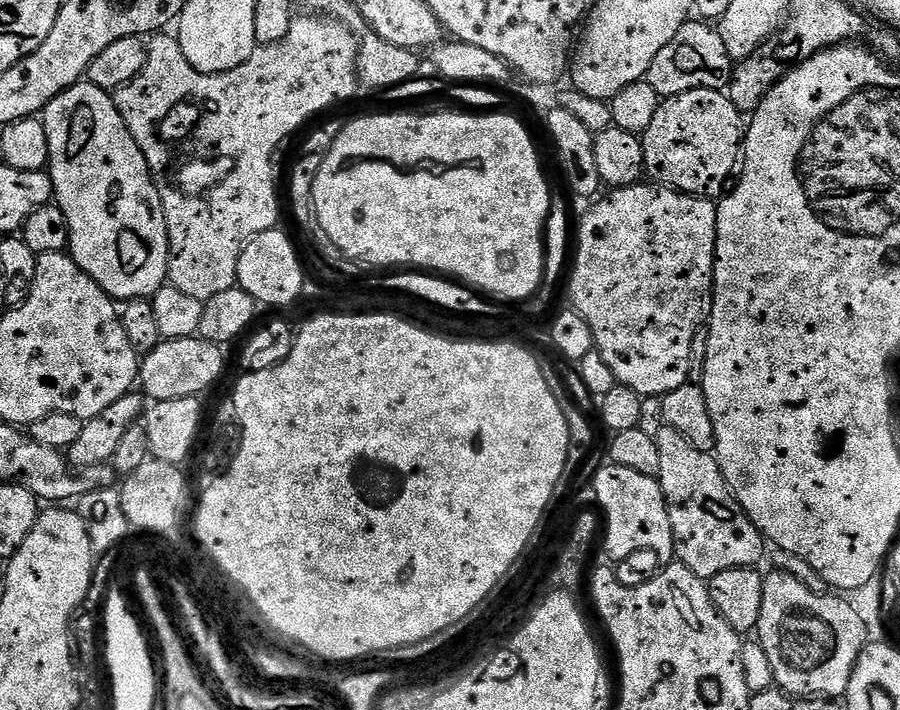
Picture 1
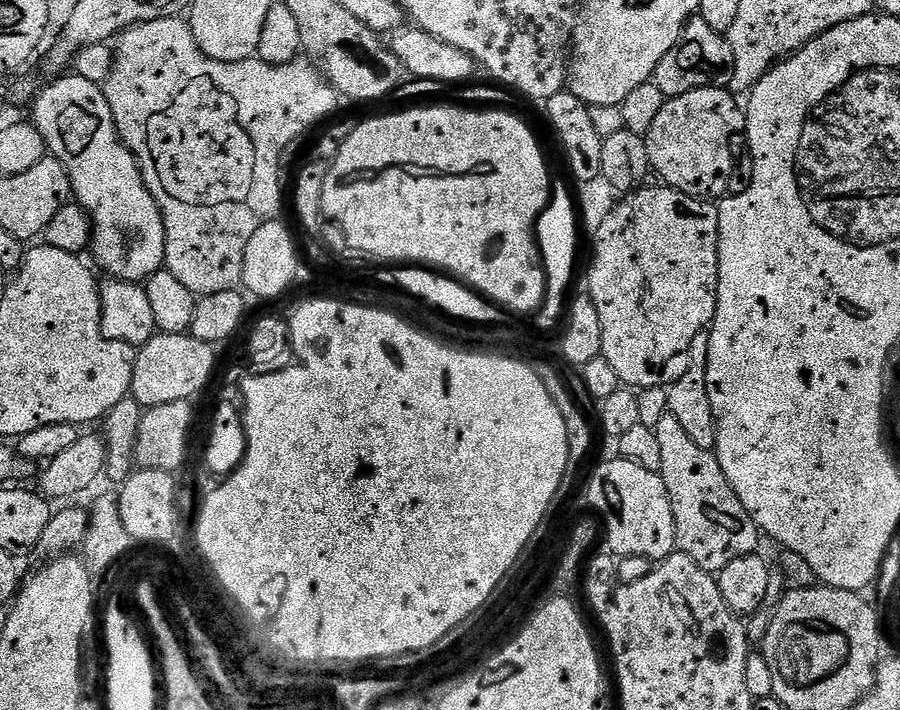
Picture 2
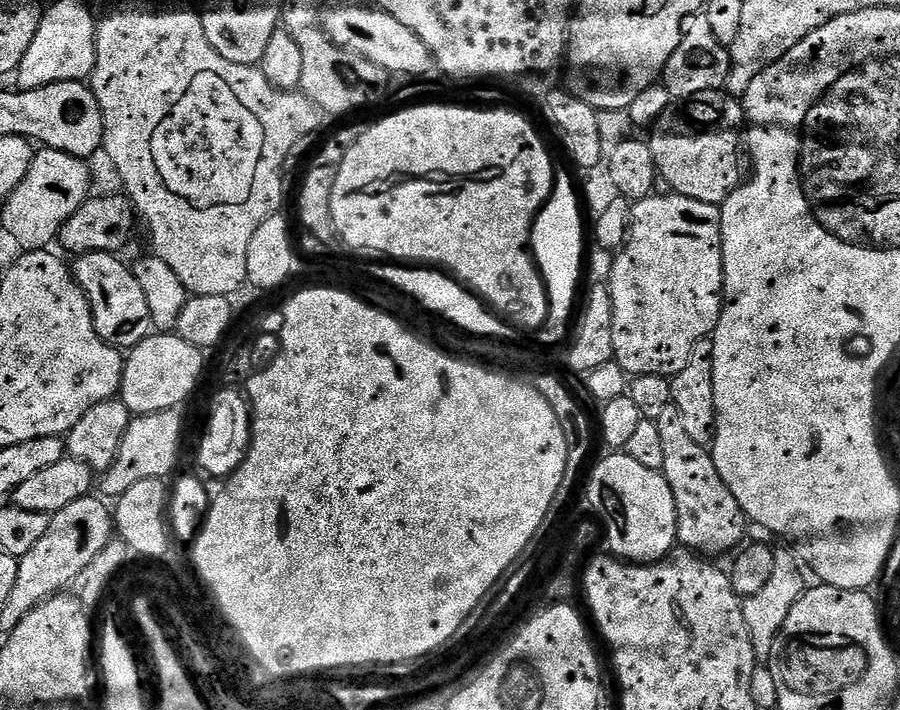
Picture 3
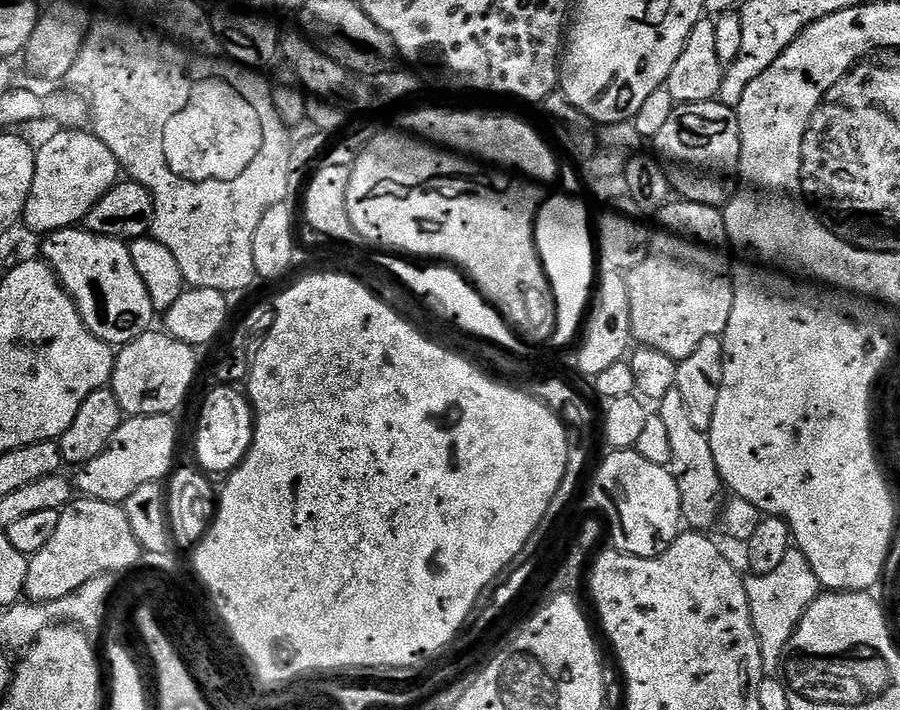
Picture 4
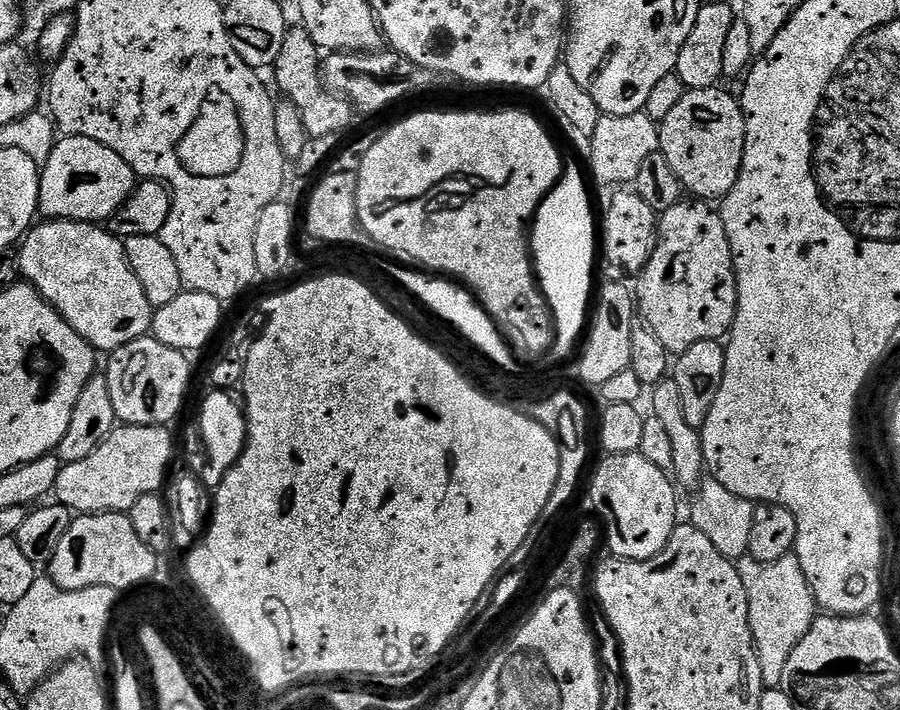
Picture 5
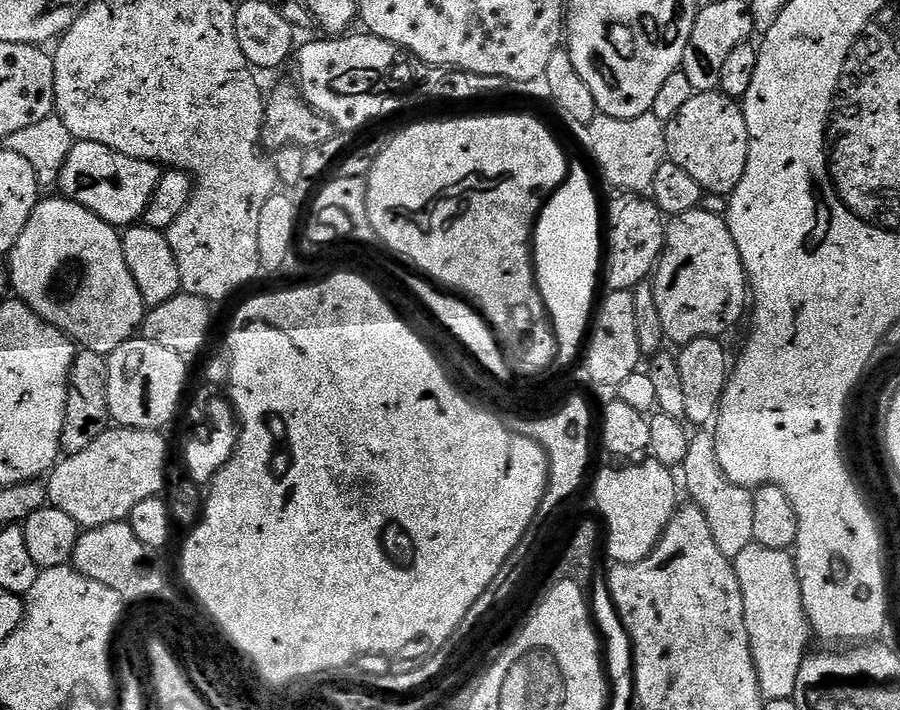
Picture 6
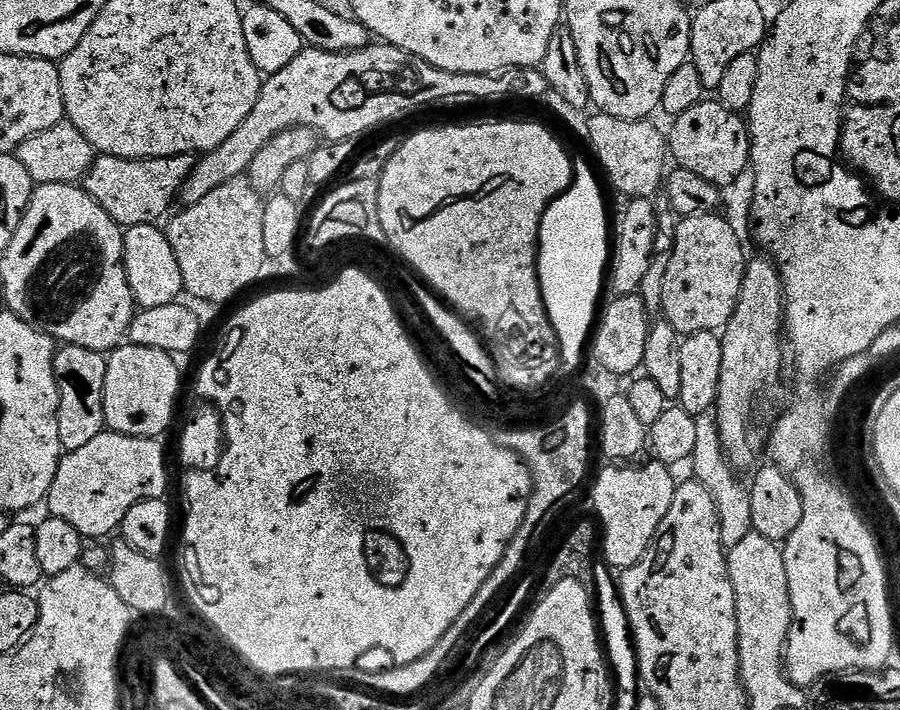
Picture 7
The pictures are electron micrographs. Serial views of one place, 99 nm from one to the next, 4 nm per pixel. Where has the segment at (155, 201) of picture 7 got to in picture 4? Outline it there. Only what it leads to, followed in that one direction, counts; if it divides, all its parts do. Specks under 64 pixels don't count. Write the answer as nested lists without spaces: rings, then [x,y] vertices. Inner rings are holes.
[[[56,130],[56,133],[36,148],[36,165],[34,182],[30,186],[30,198],[24,207],[23,227],[37,234],[57,232],[63,228],[74,228],[83,225],[84,220],[98,206],[98,202],[121,179],[120,163],[110,154],[107,146],[88,130]]]

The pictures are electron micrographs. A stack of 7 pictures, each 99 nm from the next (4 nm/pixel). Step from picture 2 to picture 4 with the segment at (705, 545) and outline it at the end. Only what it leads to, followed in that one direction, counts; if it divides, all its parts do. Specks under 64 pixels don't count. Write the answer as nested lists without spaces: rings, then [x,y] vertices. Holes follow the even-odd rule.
[[[676,388],[658,402],[658,414],[666,426],[670,440],[670,471],[674,482],[678,482],[678,498],[683,523],[692,530],[712,530],[717,527],[721,509],[726,503],[724,481],[714,462],[714,450],[708,441],[707,432],[694,430],[690,423],[686,406],[682,403],[682,394]]]

